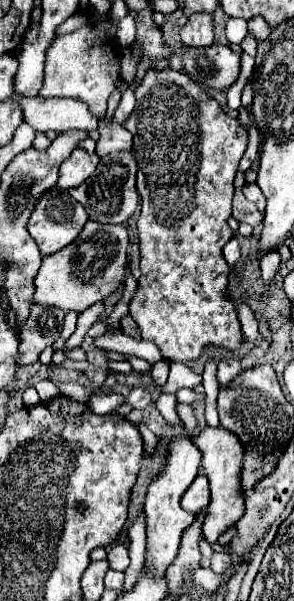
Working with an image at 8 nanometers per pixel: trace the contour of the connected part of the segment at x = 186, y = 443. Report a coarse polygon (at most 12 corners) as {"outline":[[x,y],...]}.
{"outline":[[186,433],[168,441],[150,481],[146,573],[164,573],[196,519],[180,499],[202,451]]}

